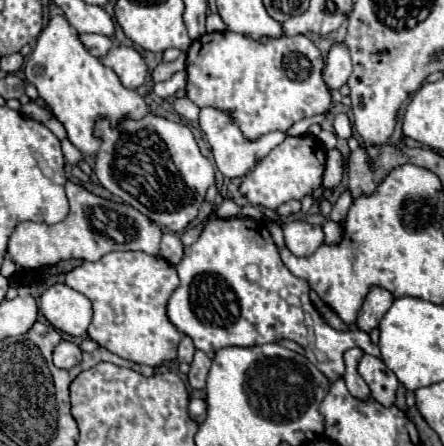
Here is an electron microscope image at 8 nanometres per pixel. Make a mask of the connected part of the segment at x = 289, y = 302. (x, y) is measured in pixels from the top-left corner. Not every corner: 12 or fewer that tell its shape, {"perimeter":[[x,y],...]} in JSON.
{"perimeter":[[210,220],[176,266],[170,322],[202,352],[304,344],[330,380],[344,352],[264,222]]}

